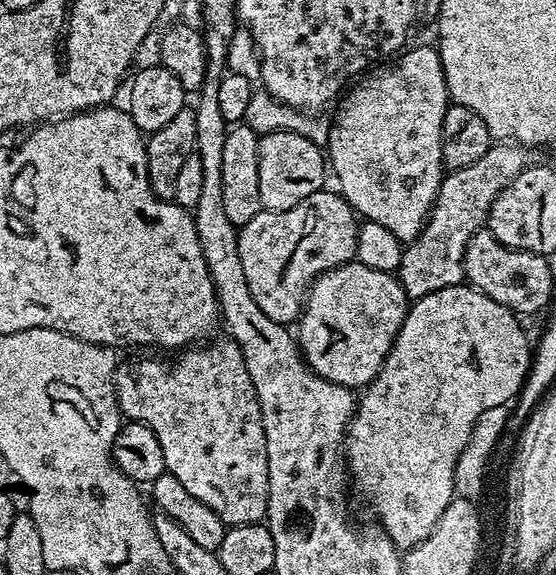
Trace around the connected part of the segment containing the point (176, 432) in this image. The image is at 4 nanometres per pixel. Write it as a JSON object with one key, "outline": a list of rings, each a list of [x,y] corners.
{"outline":[[[221,338],[210,341],[215,343],[191,346],[175,354],[178,356],[174,360],[130,359],[127,363],[119,362],[113,374],[114,392],[118,409],[129,422],[148,425],[148,429],[156,433],[168,474],[176,477],[176,481],[180,481],[196,501],[204,501],[204,505],[220,516],[223,523],[239,527],[265,520],[268,445],[264,437],[264,421],[260,417],[260,401],[256,397],[252,377],[248,377],[244,357],[233,339]]]}

